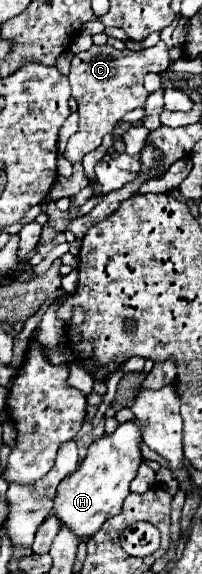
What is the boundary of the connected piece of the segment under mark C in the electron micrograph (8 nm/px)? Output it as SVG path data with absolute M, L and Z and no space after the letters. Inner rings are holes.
M157 42L147 50L115 50L113 46L97 46L93 44L89 50L79 52L71 60L71 72L67 74L73 98L79 108L79 130L69 138L63 156L75 164L81 158L95 150L103 136L113 130L113 126L121 120L121 116L129 110L141 108L147 98L147 90L143 88L143 76L147 72L165 72L169 68L169 50L165 42Z

